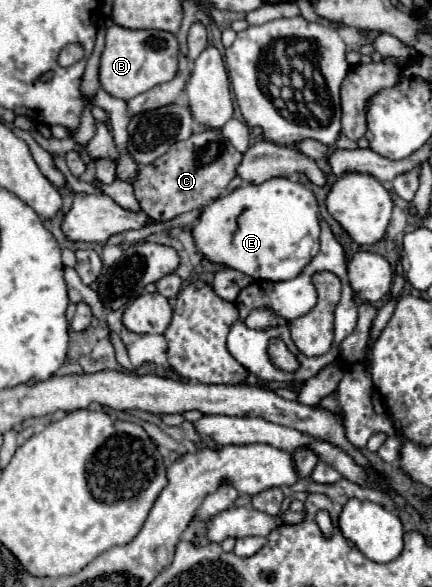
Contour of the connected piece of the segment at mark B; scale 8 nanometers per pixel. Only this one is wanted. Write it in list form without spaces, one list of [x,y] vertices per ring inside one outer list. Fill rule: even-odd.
[[[118,24],[106,28],[106,44],[100,56],[100,86],[114,98],[130,100],[156,84],[172,80],[178,68],[176,36],[162,30],[130,30]]]

